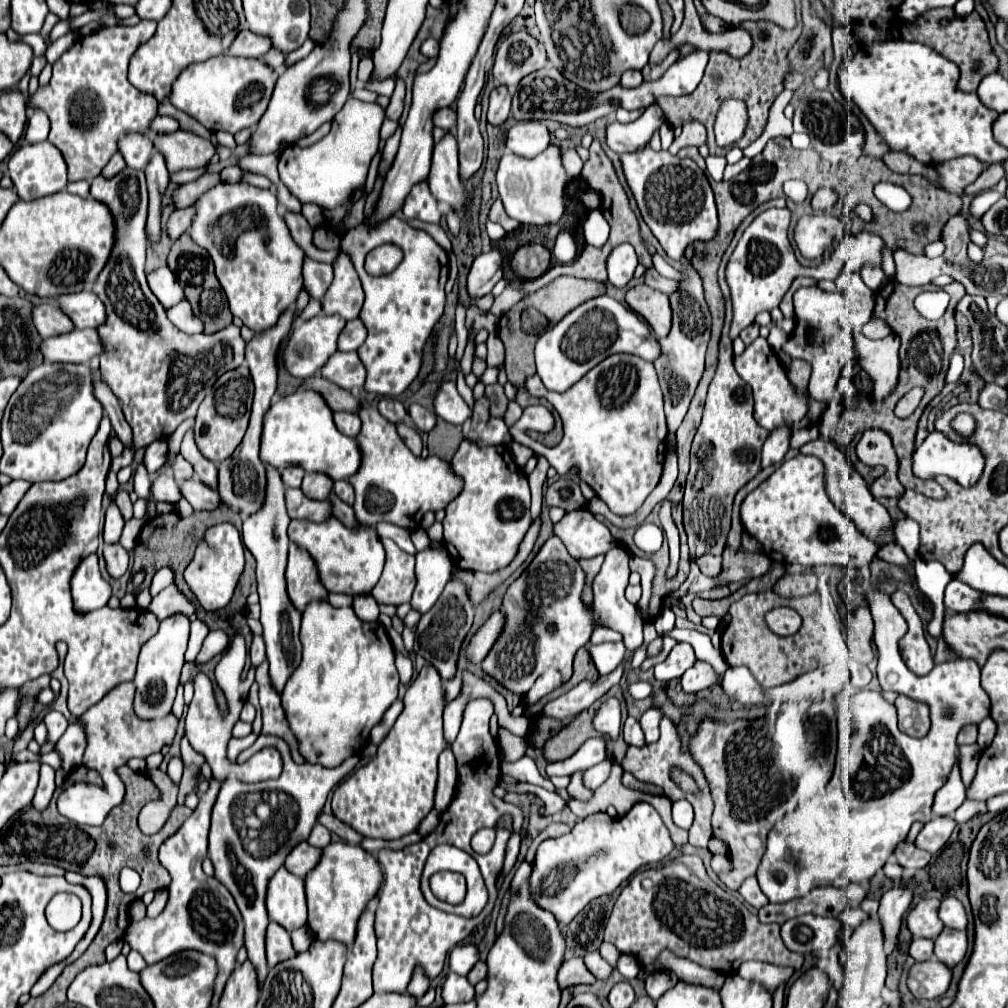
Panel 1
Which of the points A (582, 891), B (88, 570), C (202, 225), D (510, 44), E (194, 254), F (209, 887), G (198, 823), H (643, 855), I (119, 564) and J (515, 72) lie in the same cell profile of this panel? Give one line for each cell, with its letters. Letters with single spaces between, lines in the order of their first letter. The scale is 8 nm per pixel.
A H
B
C
D J
E
F G
I

